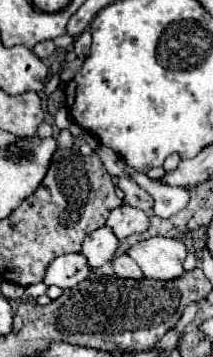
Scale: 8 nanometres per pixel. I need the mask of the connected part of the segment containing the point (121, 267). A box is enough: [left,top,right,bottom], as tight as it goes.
[113,255,143,279]

